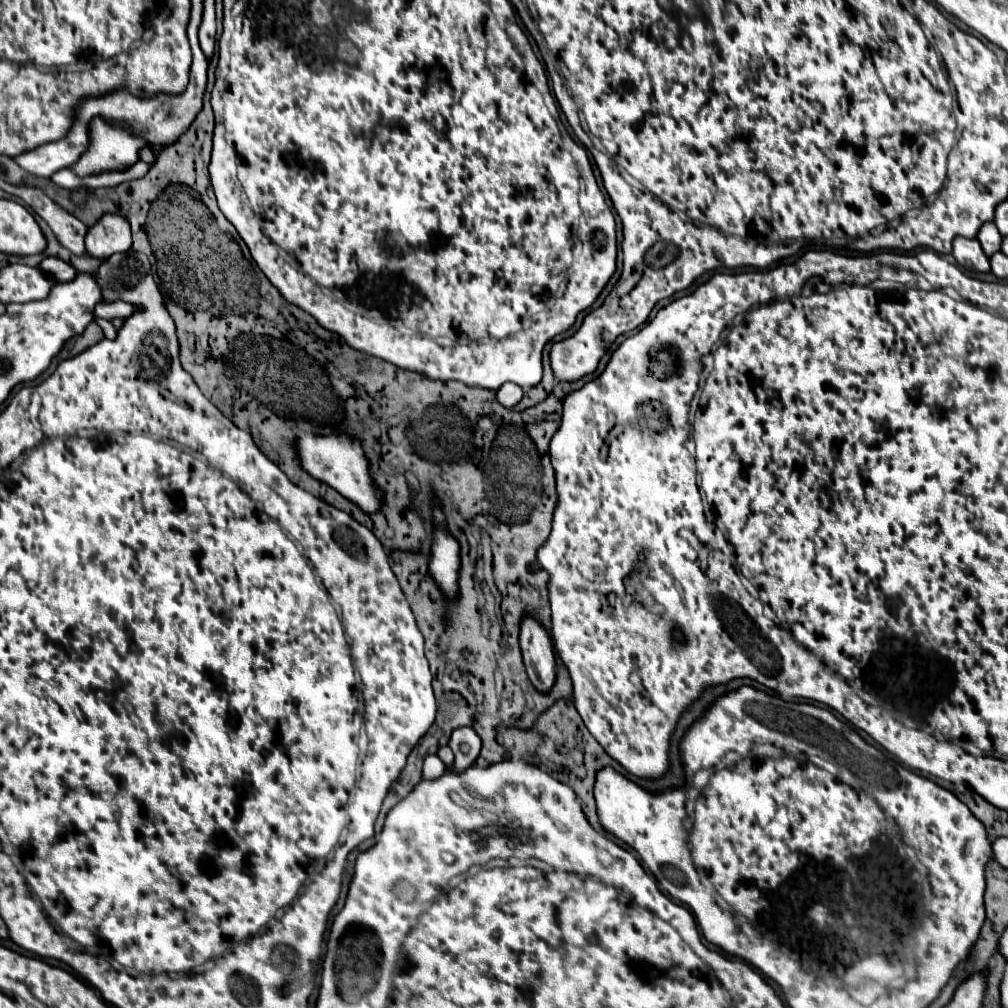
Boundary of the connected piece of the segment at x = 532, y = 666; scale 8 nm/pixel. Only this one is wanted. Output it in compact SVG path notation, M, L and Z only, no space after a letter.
M534 617L520 623L520 649L530 681L536 689L548 691L556 677L556 655L550 633Z

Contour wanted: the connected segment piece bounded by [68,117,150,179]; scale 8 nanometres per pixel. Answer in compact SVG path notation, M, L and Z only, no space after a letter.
M94 117L90 121L90 133L88 135L90 135L88 149L82 153L82 157L76 163L72 163L68 167L68 171L74 173L80 179L94 177L94 175L100 175L100 173L106 173L106 171L124 171L124 169L132 167L140 159L140 151L144 147L150 147L148 139L142 133L130 131L126 123L106 121L102 117Z

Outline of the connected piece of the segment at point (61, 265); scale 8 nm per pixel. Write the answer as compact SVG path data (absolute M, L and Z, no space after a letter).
M46 257L42 263L40 263L40 271L48 273L54 281L58 283L64 283L64 281L72 281L76 277L76 269L72 265L68 265L66 261L62 259L56 259L56 257Z

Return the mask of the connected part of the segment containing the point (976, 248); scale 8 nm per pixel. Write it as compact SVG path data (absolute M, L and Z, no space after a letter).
M956 237L952 255L961 268L974 269L974 271L982 271L982 273L990 271L990 261L988 261L986 253L982 251L978 239Z

